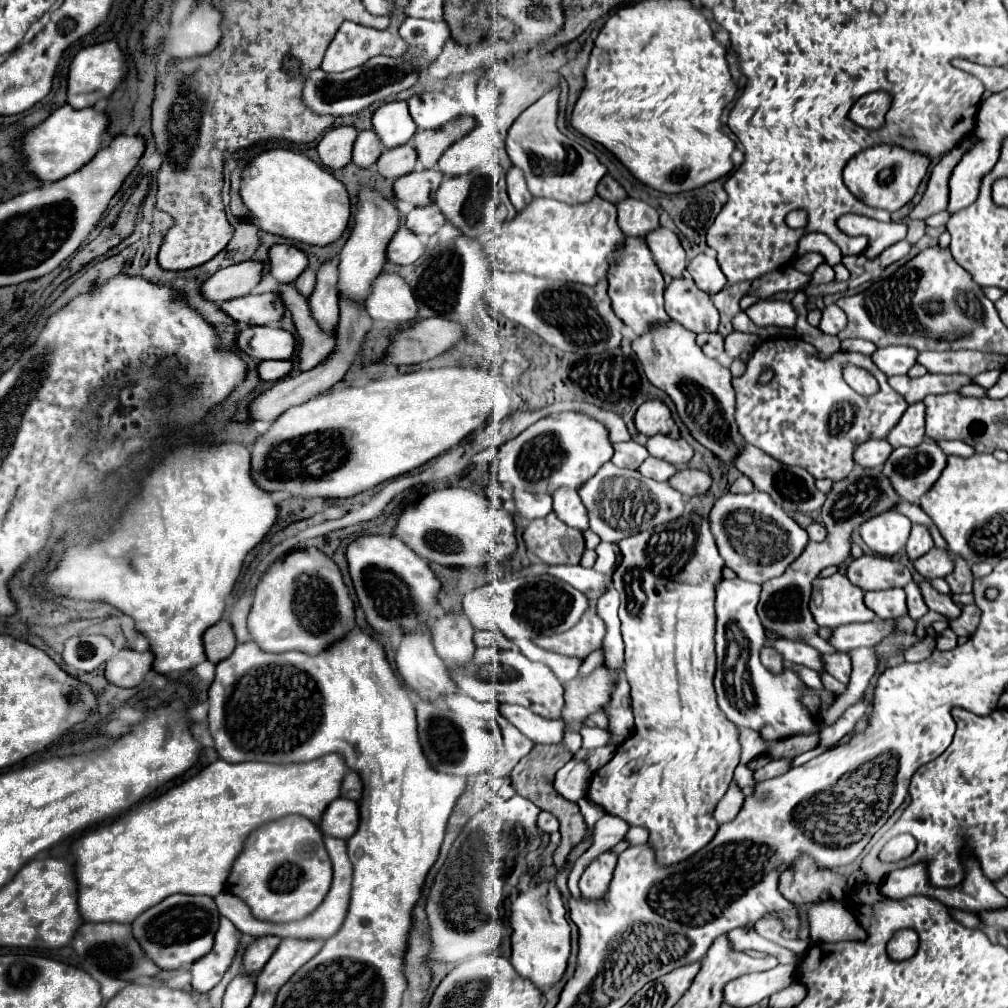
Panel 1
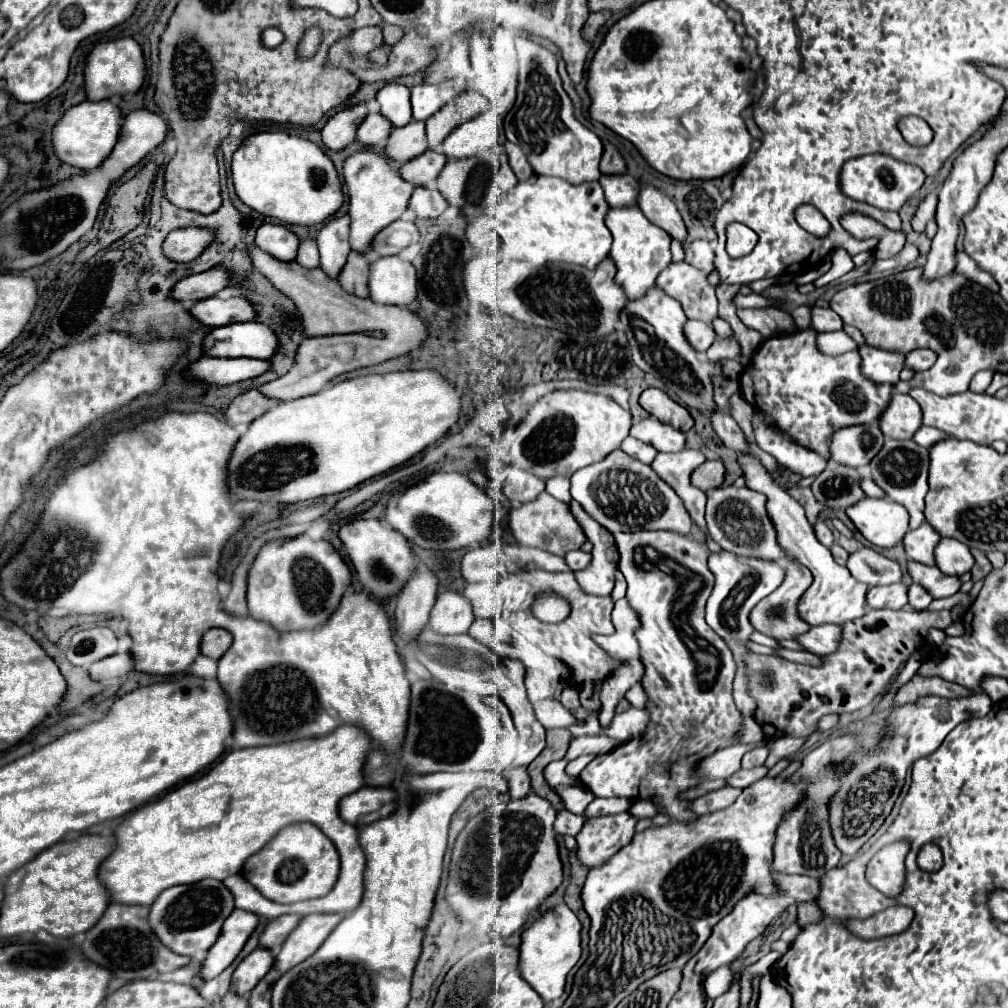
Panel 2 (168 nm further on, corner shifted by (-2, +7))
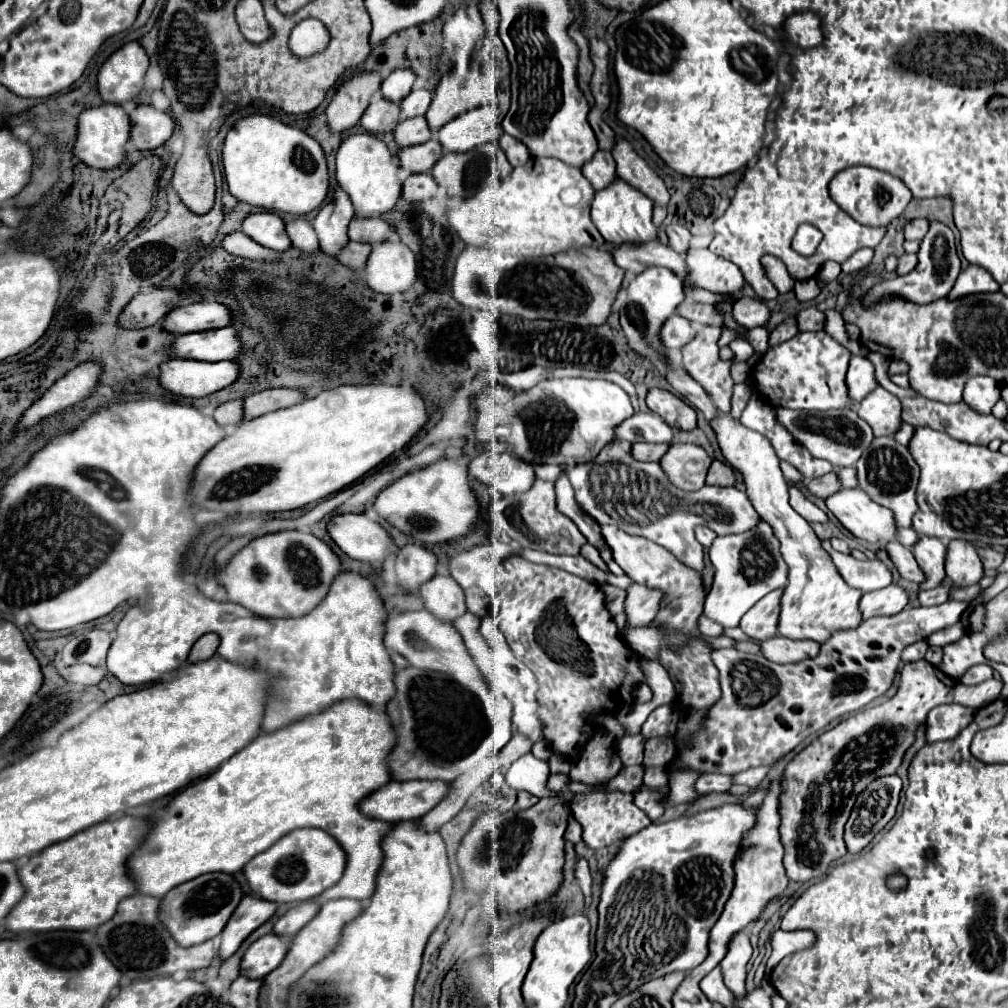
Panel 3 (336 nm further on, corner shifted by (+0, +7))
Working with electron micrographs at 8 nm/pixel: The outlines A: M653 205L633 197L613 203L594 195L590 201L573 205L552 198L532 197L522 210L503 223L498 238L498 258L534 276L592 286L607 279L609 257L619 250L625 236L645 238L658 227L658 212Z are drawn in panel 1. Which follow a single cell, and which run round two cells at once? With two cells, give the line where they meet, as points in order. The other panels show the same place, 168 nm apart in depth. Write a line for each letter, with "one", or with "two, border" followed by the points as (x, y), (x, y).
A: two, border (615, 203), (617, 225), (625, 235)

